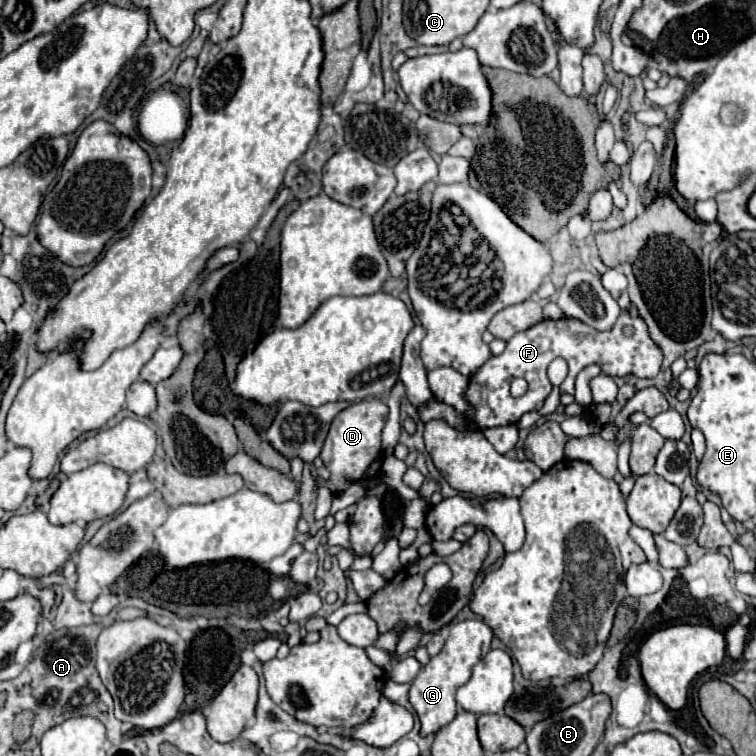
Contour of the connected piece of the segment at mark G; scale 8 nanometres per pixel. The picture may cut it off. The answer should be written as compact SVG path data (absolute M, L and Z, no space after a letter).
M466 619L466 621L454 623L450 627L446 645L444 645L442 633L432 635L430 643L426 645L432 659L426 667L420 669L420 673L416 675L416 679L410 685L410 693L408 693L408 701L420 719L422 737L426 737L430 733L438 733L444 725L448 725L454 719L454 715L456 715L454 695L470 679L472 667L482 659L482 647L488 645L488 641L492 641L492 637L494 637L492 629L480 619Z

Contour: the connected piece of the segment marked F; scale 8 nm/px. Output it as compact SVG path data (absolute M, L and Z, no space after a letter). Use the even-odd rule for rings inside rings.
M626 313L620 315L618 323L612 331L594 331L586 327L578 319L558 319L558 321L540 321L538 325L516 333L508 343L502 355L490 357L478 371L470 377L468 389L464 393L466 403L474 409L474 415L468 417L466 413L456 413L452 405L446 405L432 397L424 405L418 407L418 417L422 423L428 423L432 419L442 419L450 427L458 431L482 431L488 427L502 427L502 425L514 425L520 421L520 417L528 411L540 411L544 399L550 395L550 381L546 377L546 367L552 359L564 357L568 361L568 377L560 385L560 393L574 393L574 379L578 371L588 367L590 363L600 363L602 373L610 377L624 377L624 375L638 375L638 377L656 377L662 365L662 351L654 347L646 325L642 319L630 317ZM624 329L630 329L630 335L624 333ZM512 377L524 377L528 381L526 395L514 399L510 395L510 381Z

